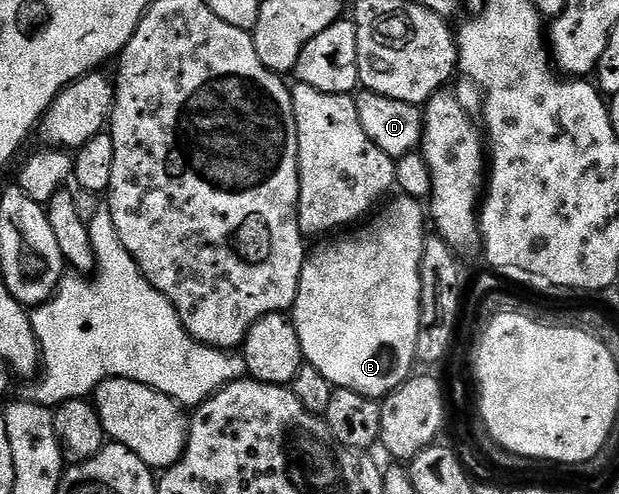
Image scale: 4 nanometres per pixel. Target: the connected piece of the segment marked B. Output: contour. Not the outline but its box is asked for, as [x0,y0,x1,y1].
[293,196,429,400]

